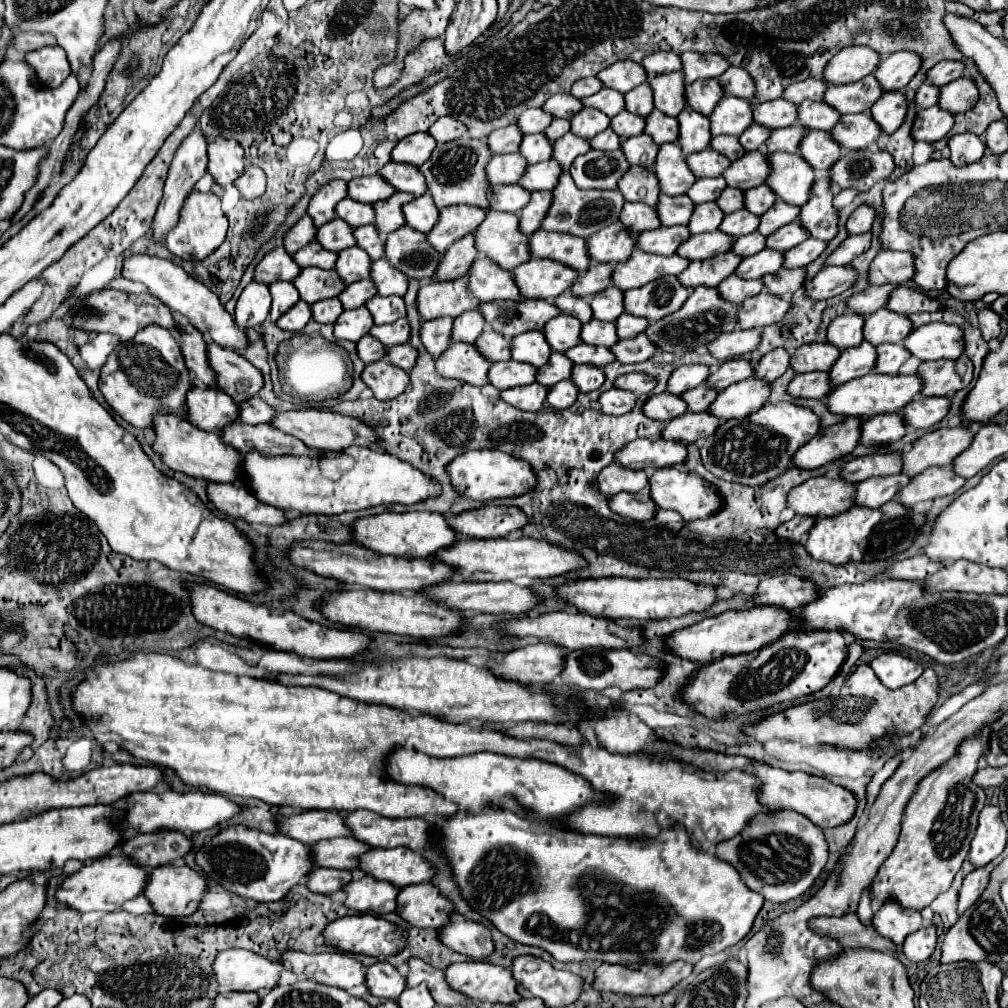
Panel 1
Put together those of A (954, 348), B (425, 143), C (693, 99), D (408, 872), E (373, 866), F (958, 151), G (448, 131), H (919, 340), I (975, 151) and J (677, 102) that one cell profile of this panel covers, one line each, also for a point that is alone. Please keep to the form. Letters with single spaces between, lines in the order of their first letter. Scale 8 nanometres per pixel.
A H
B
C
D E
F I
G
J

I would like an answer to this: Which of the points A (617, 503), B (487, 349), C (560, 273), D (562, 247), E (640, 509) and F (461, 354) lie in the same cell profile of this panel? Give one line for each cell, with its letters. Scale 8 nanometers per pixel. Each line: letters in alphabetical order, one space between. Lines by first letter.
A E
B
C
D
F

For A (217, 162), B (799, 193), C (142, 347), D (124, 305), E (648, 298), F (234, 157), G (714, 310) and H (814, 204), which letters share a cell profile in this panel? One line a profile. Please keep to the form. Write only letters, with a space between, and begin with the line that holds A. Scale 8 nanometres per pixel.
A F
B
C
D
E
G
H

